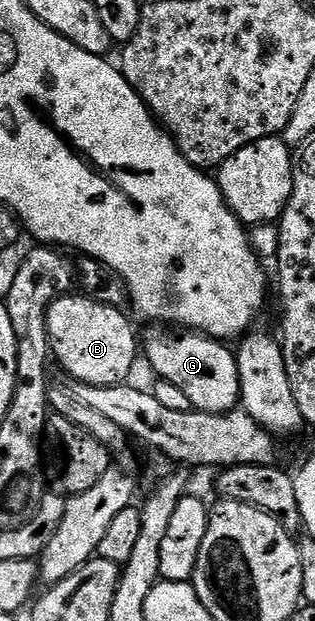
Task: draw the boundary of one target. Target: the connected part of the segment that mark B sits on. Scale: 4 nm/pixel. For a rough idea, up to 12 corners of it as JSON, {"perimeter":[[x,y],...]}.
{"perimeter":[[84,294],[49,307],[52,355],[77,384],[126,383],[139,336]]}

